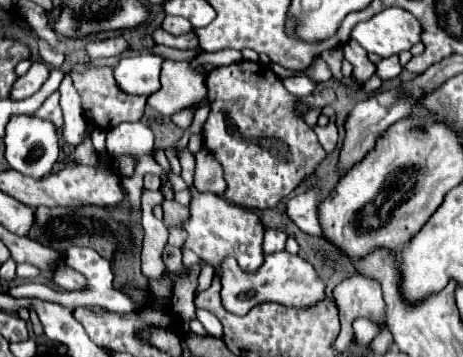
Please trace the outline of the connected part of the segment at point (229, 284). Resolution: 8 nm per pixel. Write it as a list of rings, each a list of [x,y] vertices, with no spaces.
[[[287,252],[269,254],[265,256],[265,264],[255,274],[241,272],[233,258],[225,258],[221,264],[221,270],[223,270],[223,276],[221,276],[223,306],[237,316],[247,314],[255,304],[261,304],[261,302],[277,302],[289,308],[311,308],[313,304],[327,298],[325,282],[317,276],[315,268],[299,254],[297,256],[289,256]]]

